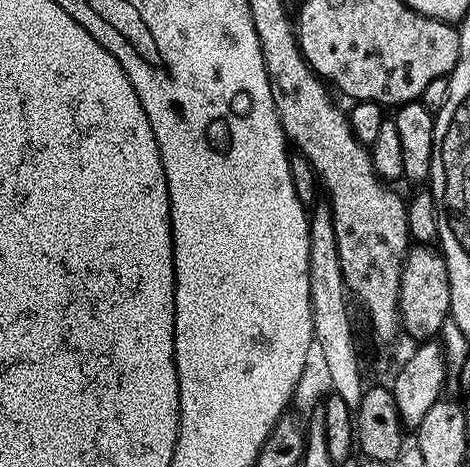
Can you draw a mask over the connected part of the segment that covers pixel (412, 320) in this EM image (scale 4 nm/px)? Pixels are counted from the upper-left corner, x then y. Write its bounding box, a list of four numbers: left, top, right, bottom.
[399,244,451,340]

